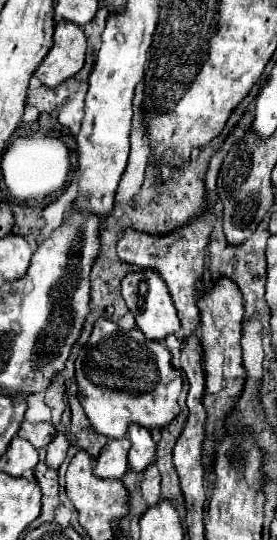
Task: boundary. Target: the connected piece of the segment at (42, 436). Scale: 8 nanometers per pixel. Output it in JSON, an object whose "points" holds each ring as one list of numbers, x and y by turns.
{"points":[[24,420,20,426,20,438,28,440,36,448,46,448,50,444,50,440,54,440,54,436,56,436,56,428,50,422,30,424]]}

